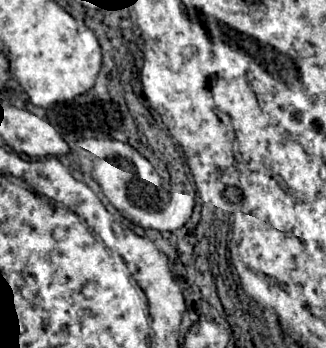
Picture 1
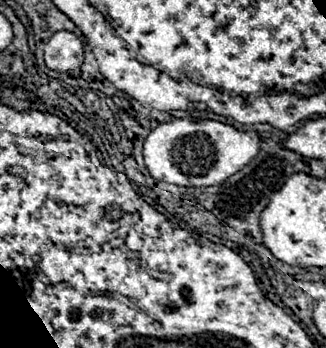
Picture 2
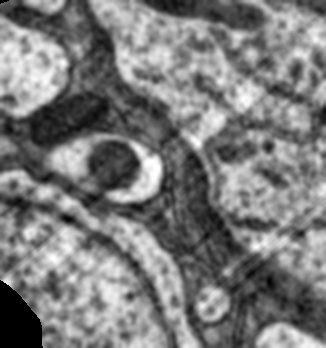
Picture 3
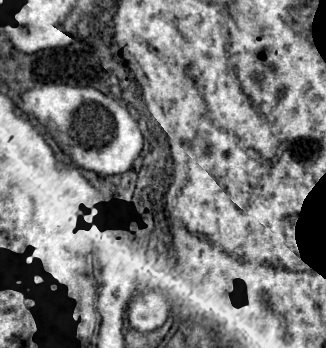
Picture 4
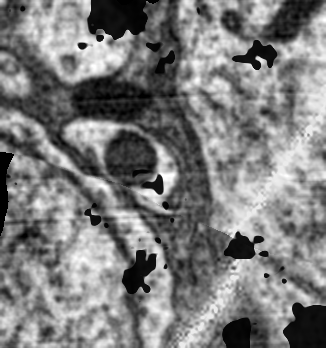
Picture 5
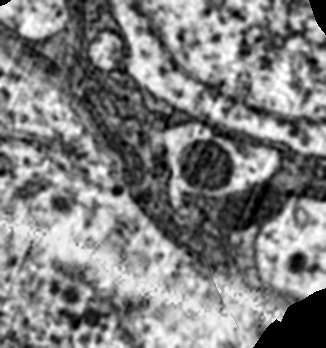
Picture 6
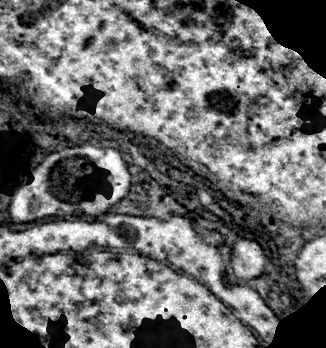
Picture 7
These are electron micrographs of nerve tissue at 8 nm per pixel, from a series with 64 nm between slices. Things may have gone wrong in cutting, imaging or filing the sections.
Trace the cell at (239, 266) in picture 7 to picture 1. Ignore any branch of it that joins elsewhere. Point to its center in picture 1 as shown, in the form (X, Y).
(206, 341)

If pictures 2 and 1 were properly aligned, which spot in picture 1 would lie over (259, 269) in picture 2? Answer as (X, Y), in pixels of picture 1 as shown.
(134, 68)

